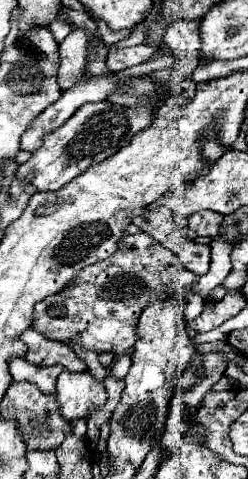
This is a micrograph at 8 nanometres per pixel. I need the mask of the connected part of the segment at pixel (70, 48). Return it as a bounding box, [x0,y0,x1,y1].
[59,27,91,89]

